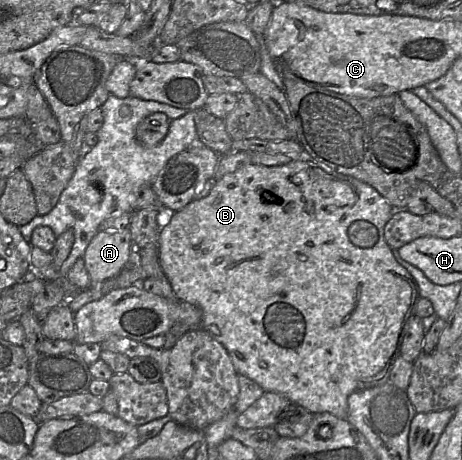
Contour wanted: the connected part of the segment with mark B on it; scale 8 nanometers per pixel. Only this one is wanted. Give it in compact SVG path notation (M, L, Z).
M307 158L278 166L250 163L217 181L206 197L194 199L183 209L164 218L158 240L159 261L178 300L201 309L200 328L224 346L238 375L255 381L264 392L283 395L292 404L312 414L328 412L348 419L350 394L389 381L390 370L400 356L401 343L420 297L414 278L396 261L384 237L384 227L395 210L370 185L354 177L326 170Z

